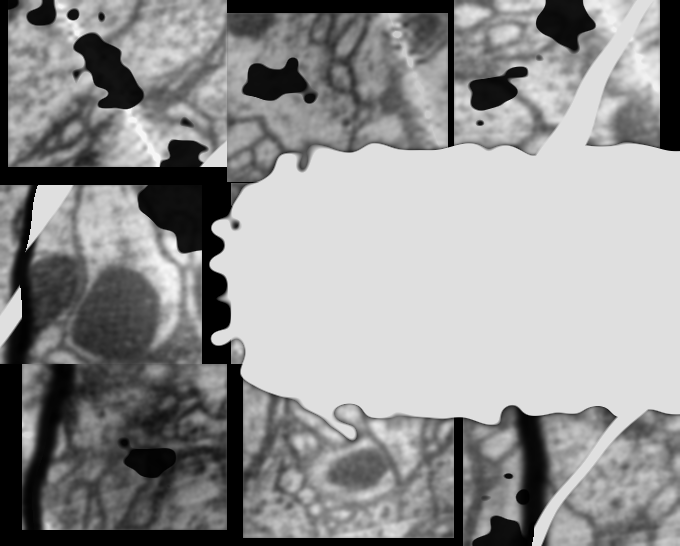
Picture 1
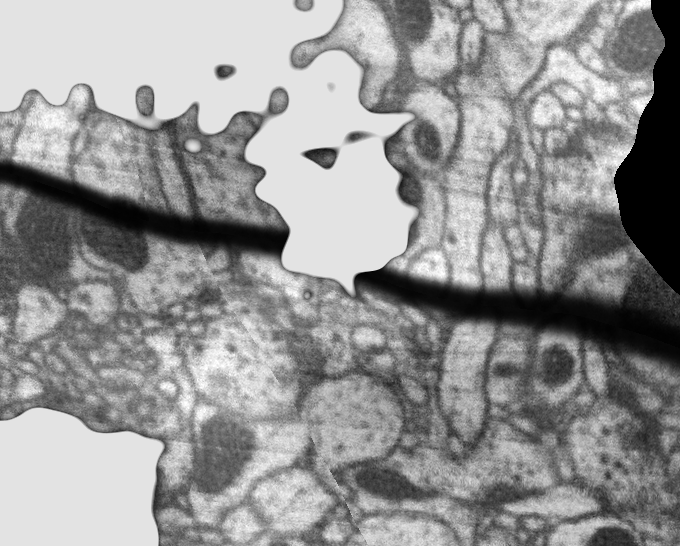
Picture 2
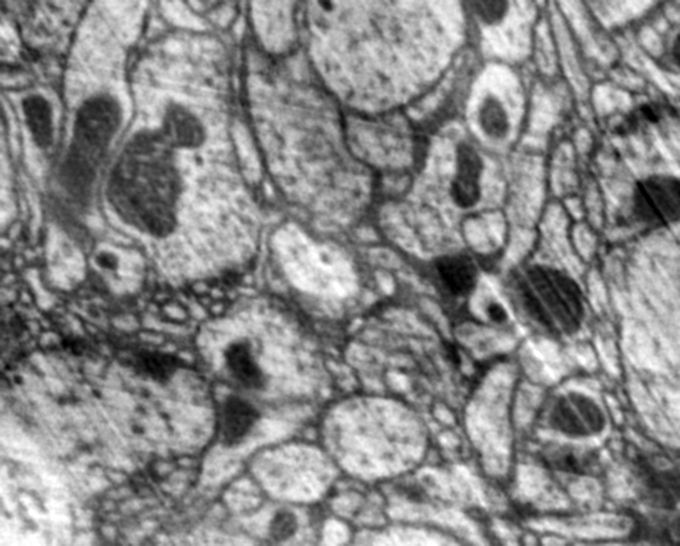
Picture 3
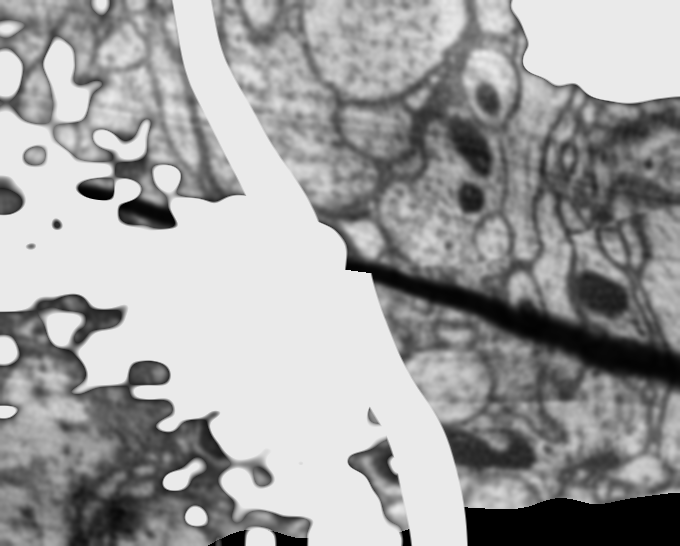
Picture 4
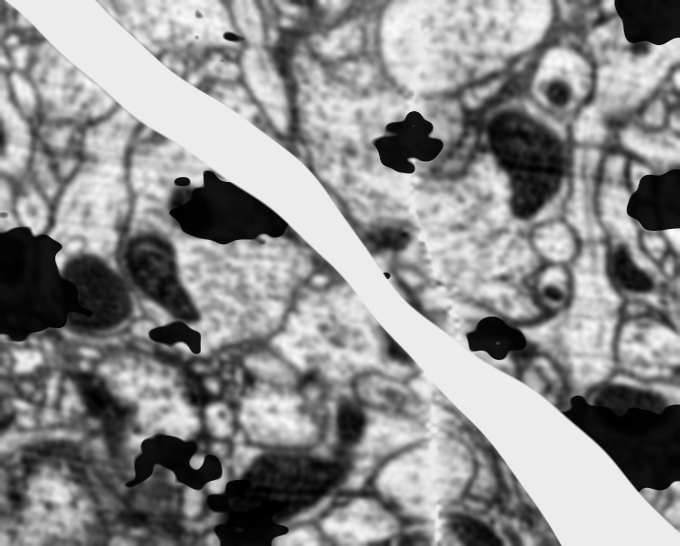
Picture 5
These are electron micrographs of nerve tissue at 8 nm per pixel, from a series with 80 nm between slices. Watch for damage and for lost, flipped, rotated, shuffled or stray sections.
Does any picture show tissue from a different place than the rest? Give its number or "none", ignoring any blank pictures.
none

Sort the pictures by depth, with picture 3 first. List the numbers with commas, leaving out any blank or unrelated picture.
3, 2, 4, 1, 5

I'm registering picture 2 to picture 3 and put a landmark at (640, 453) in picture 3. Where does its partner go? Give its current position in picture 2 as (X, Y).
(616, 406)

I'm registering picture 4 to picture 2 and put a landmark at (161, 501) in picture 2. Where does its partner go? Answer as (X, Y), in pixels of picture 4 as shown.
(170, 458)

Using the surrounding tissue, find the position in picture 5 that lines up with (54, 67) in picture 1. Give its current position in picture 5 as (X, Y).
(457, 218)

